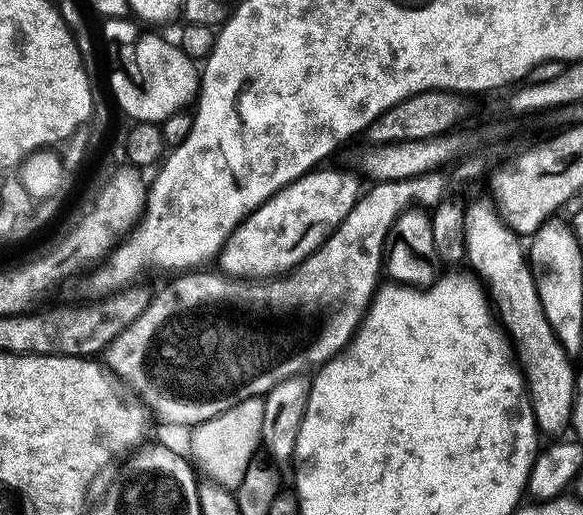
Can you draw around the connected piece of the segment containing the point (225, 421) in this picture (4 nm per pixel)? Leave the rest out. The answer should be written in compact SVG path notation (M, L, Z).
M249 397L240 403L230 405L228 411L224 411L220 415L216 415L212 419L208 419L204 423L193 426L190 437L190 445L194 448L194 453L198 456L197 464L203 465L205 472L213 481L218 482L222 487L234 487L240 479L244 479L244 475L248 471L251 461L255 460L256 454L259 452L262 443L262 424L264 423L264 400L262 397Z

